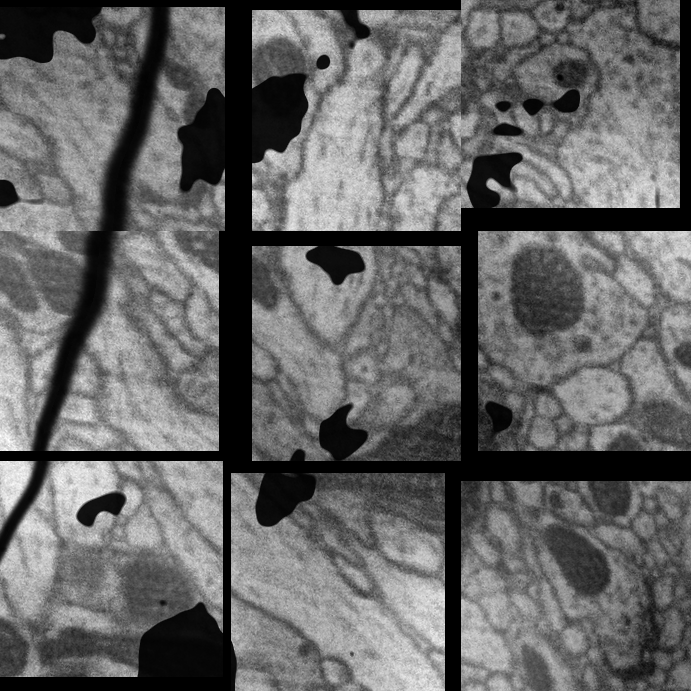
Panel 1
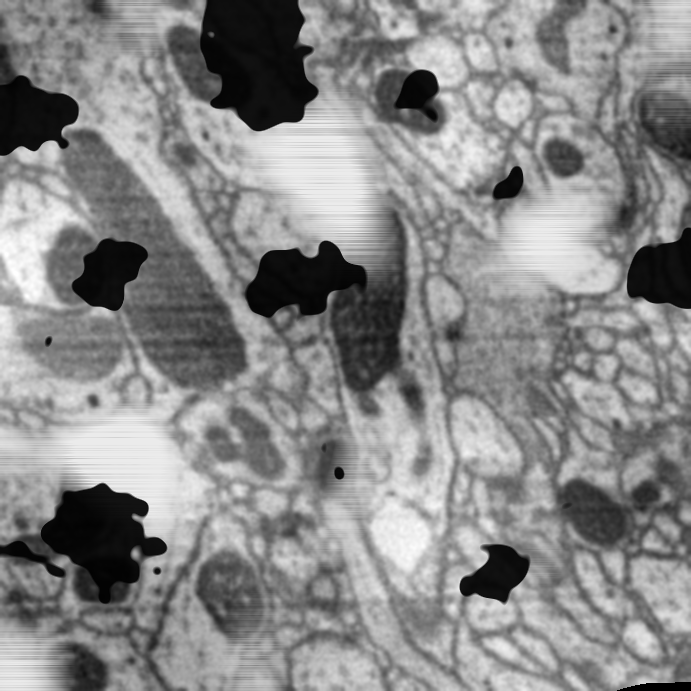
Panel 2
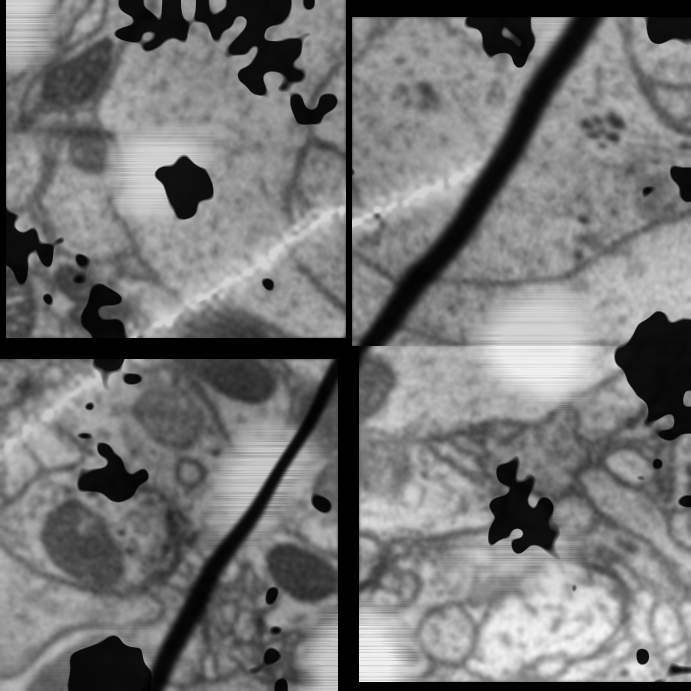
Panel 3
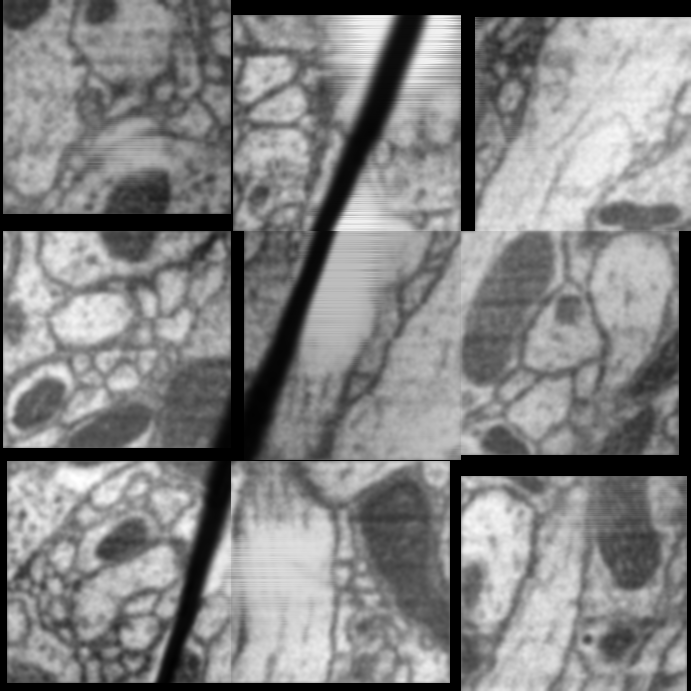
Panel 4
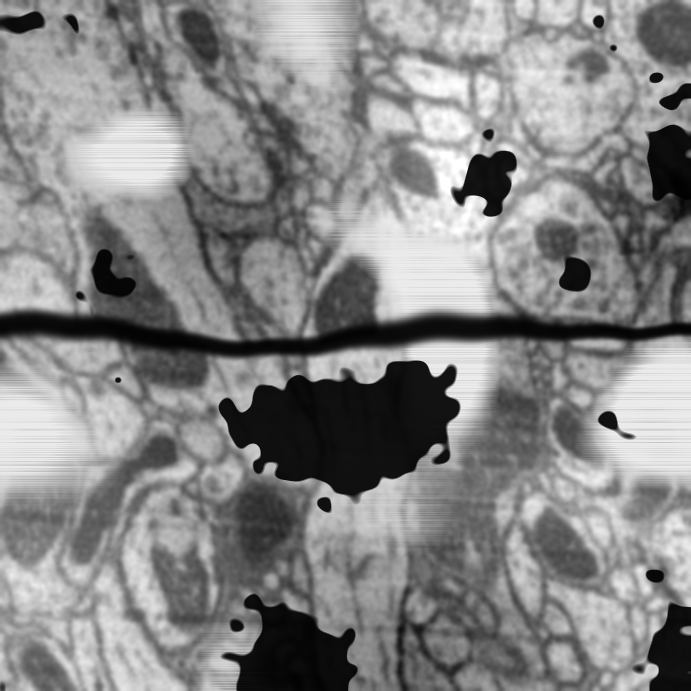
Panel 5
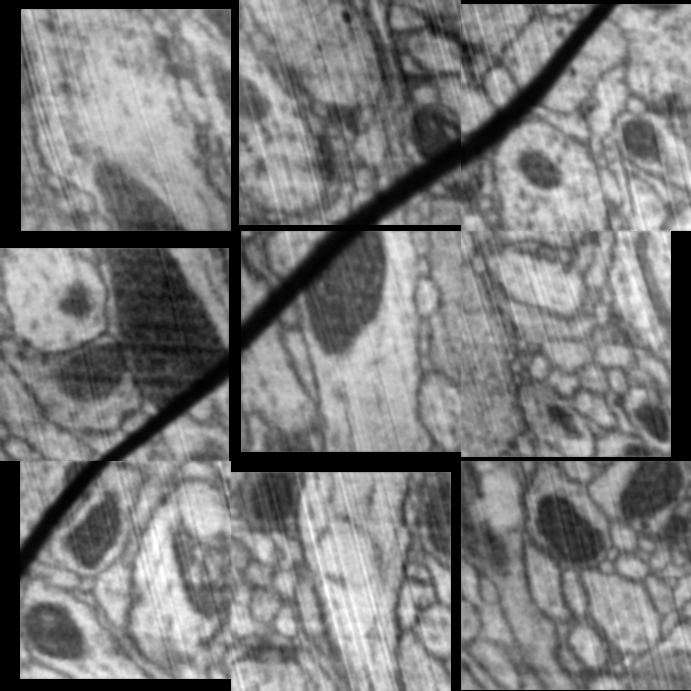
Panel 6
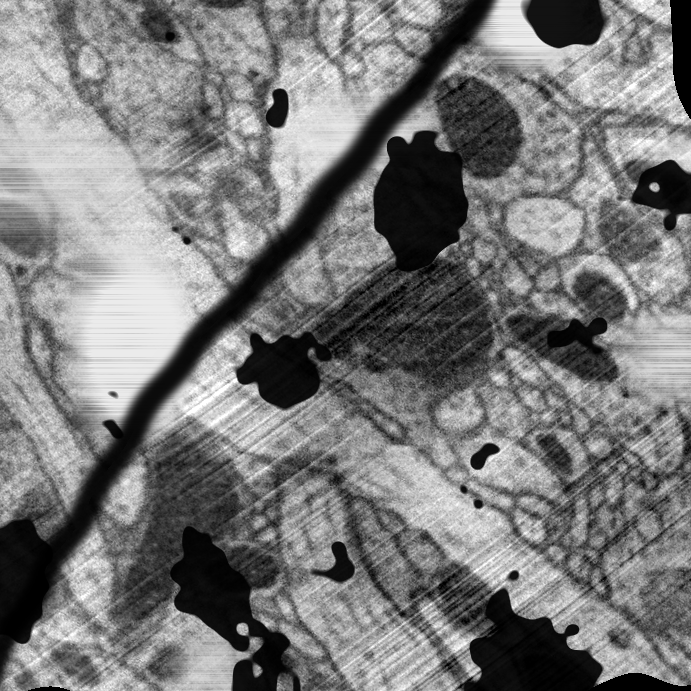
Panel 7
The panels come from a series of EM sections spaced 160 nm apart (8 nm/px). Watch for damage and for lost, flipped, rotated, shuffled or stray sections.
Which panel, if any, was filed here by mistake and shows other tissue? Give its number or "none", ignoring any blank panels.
3

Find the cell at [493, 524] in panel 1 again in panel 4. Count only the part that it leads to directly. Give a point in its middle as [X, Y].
[103, 496]

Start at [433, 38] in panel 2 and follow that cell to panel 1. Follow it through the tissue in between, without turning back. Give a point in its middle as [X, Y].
[414, 142]

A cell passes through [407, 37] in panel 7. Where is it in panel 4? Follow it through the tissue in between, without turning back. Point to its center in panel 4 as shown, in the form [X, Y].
[224, 100]

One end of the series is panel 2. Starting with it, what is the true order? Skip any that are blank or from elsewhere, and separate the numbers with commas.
2, 6, 5, 4, 7, 1

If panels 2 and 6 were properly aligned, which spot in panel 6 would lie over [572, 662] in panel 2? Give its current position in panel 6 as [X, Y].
[528, 681]

